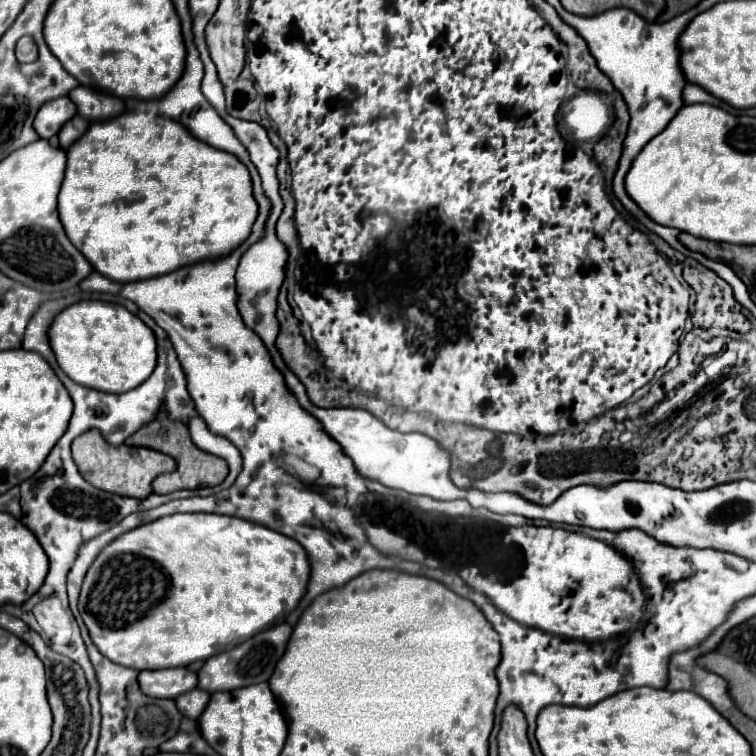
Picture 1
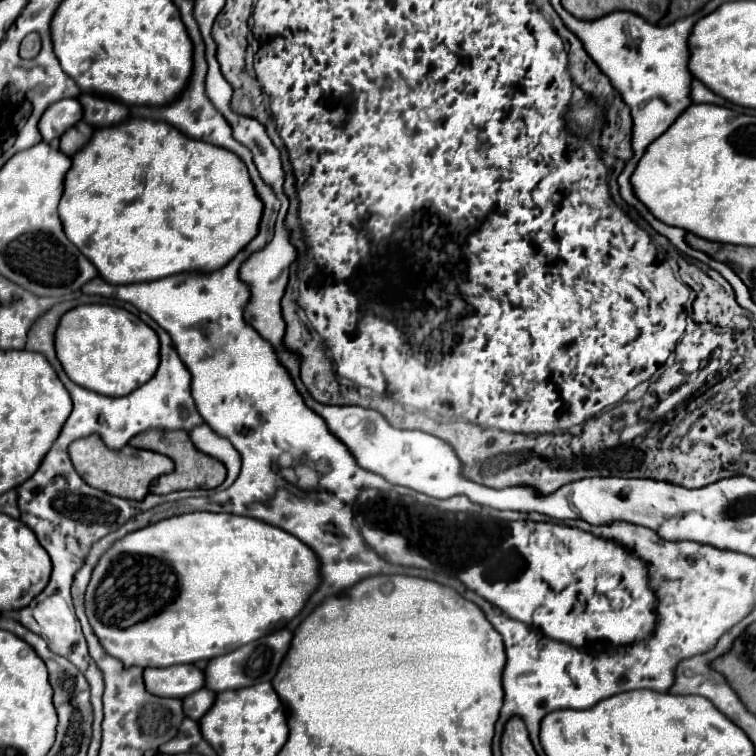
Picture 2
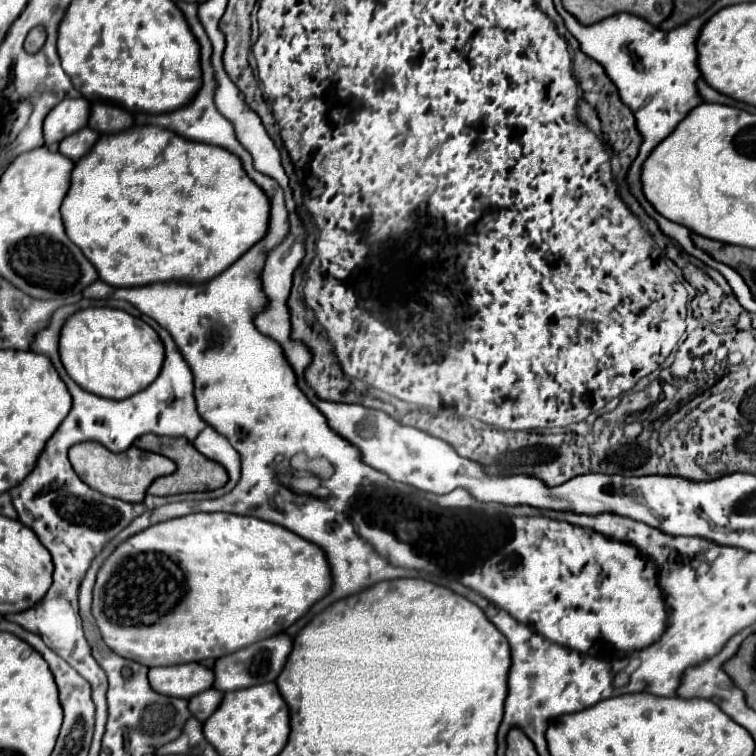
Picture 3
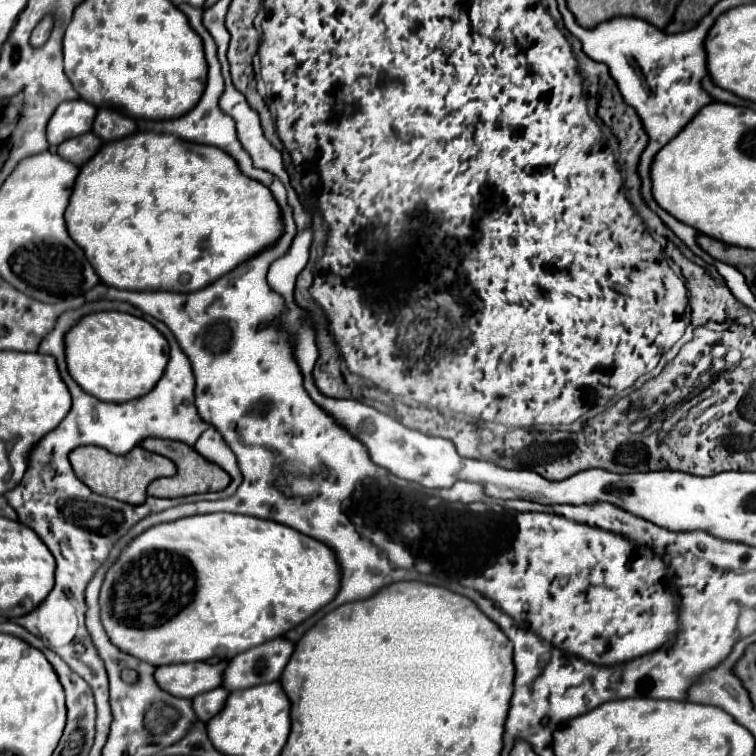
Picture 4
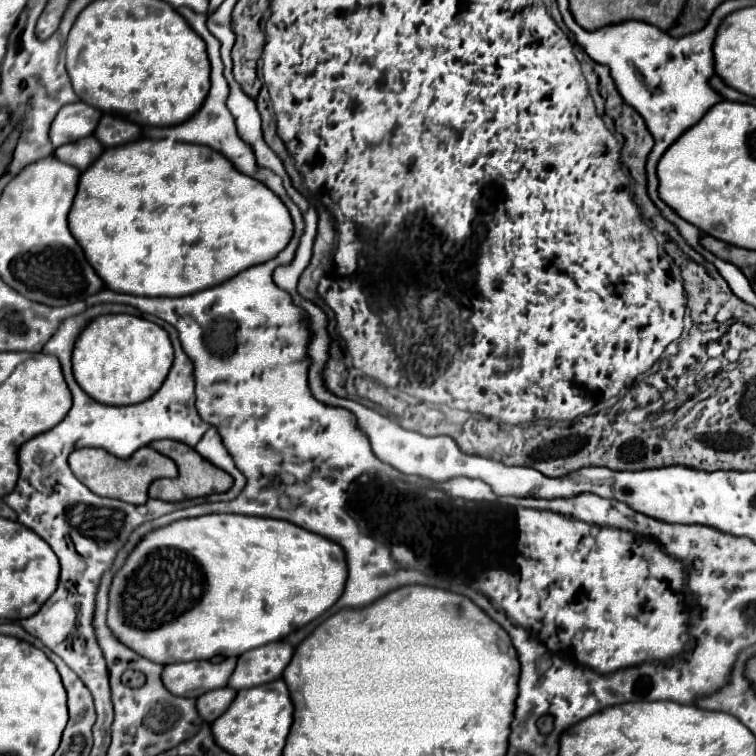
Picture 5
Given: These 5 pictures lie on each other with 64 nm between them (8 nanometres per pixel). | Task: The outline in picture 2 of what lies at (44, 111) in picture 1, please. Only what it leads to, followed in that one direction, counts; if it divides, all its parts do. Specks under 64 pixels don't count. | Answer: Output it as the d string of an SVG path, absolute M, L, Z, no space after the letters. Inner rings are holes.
M66 98L56 104L52 104L40 118L40 134L46 142L52 142L54 138L60 138L68 128L76 126L84 116L82 104L76 98Z

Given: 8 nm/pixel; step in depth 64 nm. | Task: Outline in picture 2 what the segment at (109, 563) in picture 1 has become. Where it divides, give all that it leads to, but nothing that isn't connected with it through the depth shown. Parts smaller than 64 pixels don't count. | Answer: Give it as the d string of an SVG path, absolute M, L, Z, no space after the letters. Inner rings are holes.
M180 514L124 536L100 558L86 590L86 616L104 650L126 666L194 664L282 630L302 612L320 580L316 552L272 524L236 514Z

